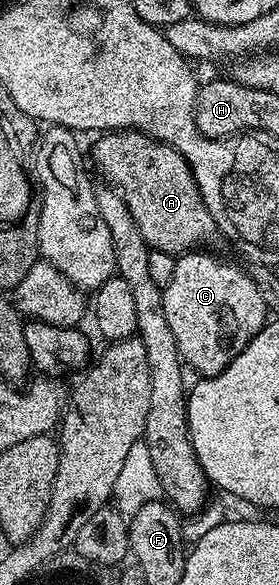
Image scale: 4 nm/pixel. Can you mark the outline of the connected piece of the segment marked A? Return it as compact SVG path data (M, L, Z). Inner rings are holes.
M134 129L109 131L96 139L95 167L129 205L129 213L133 213L133 221L137 221L148 247L178 257L192 249L206 248L206 243L220 238L219 227L209 209L205 209L191 166L177 149Z

